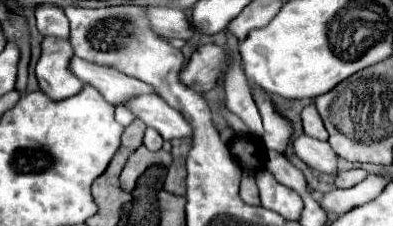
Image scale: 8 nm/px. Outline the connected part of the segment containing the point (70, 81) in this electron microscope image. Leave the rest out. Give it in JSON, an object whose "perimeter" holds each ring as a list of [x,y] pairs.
{"perimeter":[[[46,37],[42,43],[42,57],[36,65],[36,79],[40,91],[46,93],[52,101],[62,101],[78,95],[78,91],[82,91],[84,87],[84,83],[80,83],[80,79],[74,79],[68,69],[72,55],[72,45],[64,39]]]}

